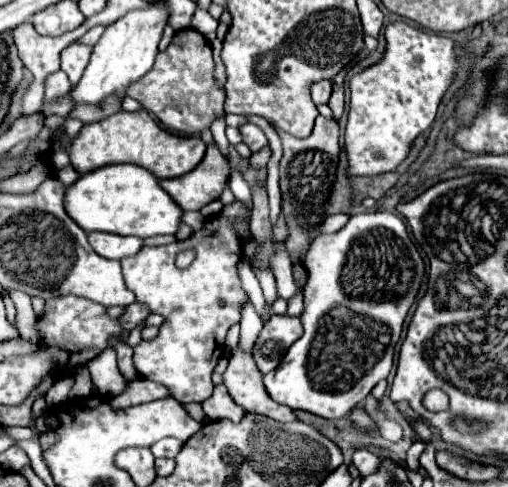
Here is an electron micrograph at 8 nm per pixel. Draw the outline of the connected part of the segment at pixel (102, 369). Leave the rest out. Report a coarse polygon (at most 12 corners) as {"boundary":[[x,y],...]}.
{"boundary":[[108,349],[88,363],[92,383],[104,397],[118,397],[128,381]]}

